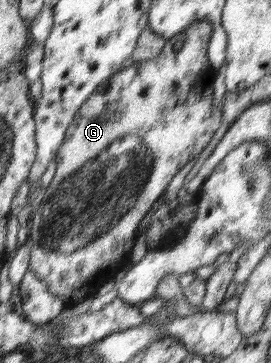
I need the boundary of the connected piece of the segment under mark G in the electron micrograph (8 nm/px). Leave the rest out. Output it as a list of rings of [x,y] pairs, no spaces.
[[[201,20],[191,26],[187,26],[179,34],[170,37],[163,46],[161,53],[150,60],[133,62],[129,67],[120,69],[109,79],[97,86],[97,89],[87,98],[84,104],[75,115],[75,119],[67,126],[65,139],[59,146],[58,152],[54,157],[56,161],[56,172],[52,182],[45,188],[45,195],[39,205],[36,205],[30,212],[30,264],[28,269],[38,275],[48,287],[48,290],[62,299],[68,307],[79,303],[83,299],[96,296],[98,289],[109,280],[113,280],[115,275],[125,269],[130,263],[131,251],[137,239],[139,223],[152,211],[153,203],[164,194],[173,176],[209,143],[209,140],[217,131],[221,119],[223,119],[222,102],[218,108],[213,108],[213,81],[216,76],[217,68],[209,63],[207,55],[208,41],[213,33],[212,23]]]

